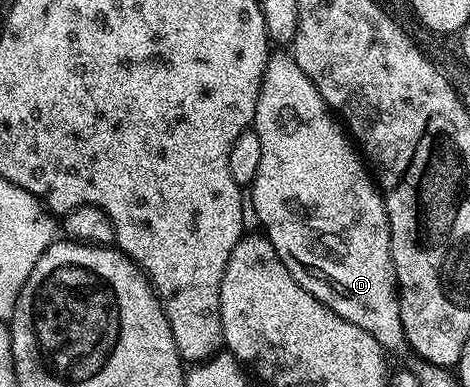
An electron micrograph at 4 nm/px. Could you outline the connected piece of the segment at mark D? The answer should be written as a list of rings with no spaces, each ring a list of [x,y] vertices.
[[[272,54],[257,97],[253,130],[261,141],[261,165],[249,188],[262,234],[273,245],[276,257],[293,273],[317,301],[353,325],[365,329],[392,356],[408,354],[405,329],[401,325],[399,292],[391,256],[391,226],[387,205],[364,156],[329,110],[317,85],[301,73],[294,57]]]

